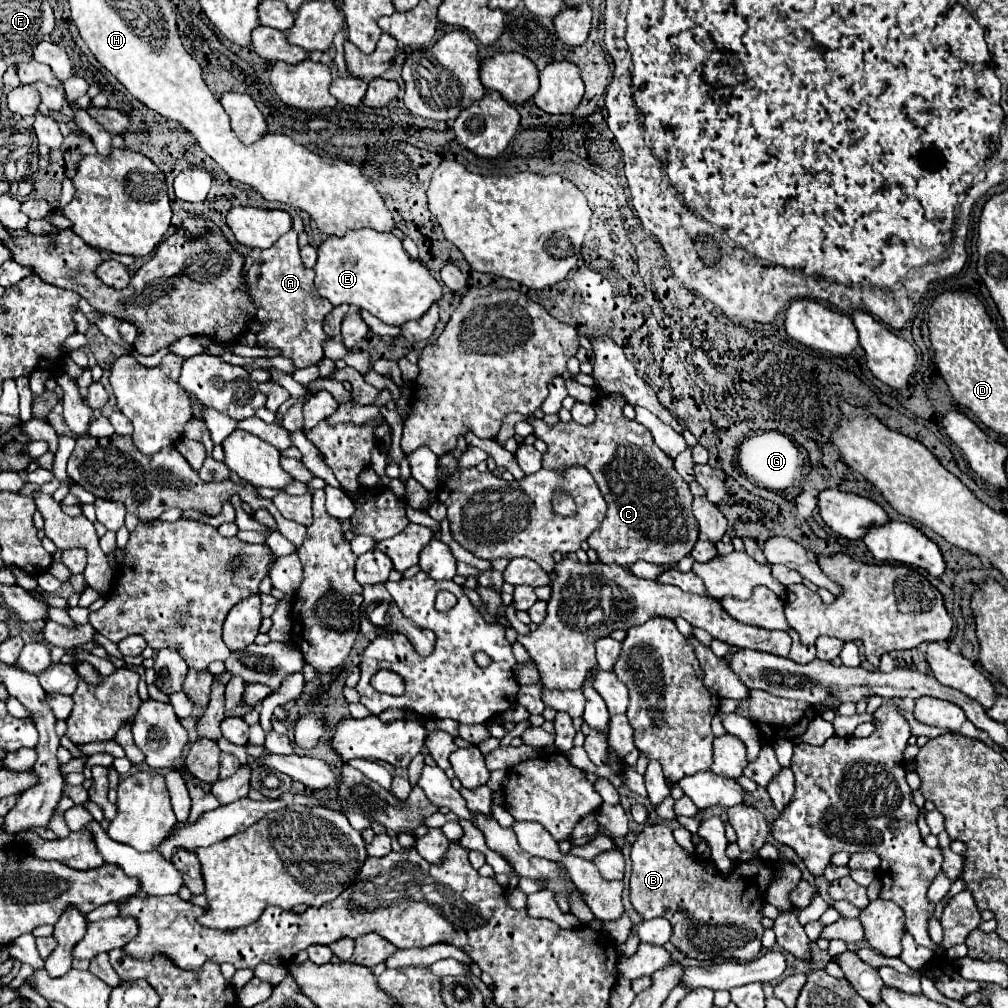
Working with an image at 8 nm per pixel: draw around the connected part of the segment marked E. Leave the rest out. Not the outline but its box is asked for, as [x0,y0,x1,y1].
[315,228,443,326]

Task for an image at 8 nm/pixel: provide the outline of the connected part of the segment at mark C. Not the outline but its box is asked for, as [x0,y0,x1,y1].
[527,396,699,566]

